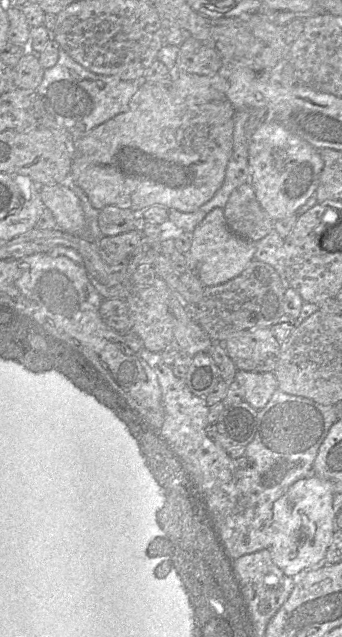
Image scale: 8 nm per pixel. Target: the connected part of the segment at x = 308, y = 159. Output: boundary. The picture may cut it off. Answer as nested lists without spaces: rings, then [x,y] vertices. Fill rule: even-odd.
[[[265,120],[248,144],[249,183],[260,206],[274,221],[291,216],[315,194],[323,165],[317,149],[273,120]]]

